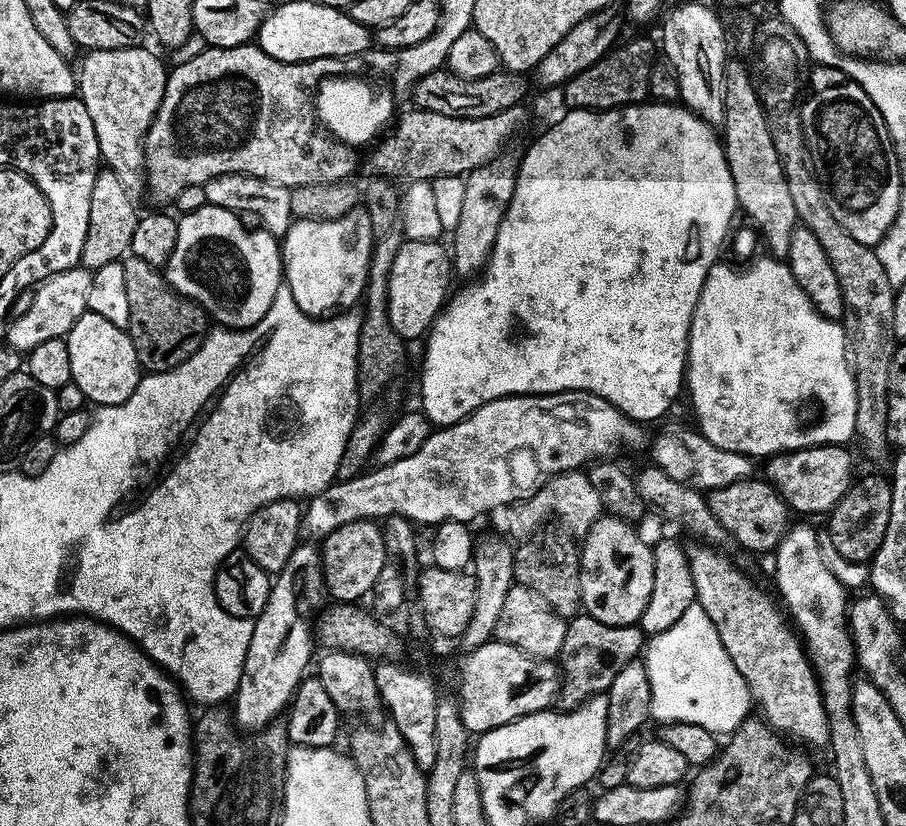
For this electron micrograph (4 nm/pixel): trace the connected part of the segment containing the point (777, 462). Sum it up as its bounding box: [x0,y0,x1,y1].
[763,444,854,514]

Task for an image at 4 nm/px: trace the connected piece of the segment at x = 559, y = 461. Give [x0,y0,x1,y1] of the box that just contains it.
[302,392,641,542]

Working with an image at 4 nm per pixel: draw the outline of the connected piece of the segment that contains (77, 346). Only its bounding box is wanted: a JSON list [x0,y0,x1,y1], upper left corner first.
[68,311,142,405]

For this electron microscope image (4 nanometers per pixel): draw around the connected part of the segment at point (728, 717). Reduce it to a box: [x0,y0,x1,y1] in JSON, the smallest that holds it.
[642,604,749,734]

